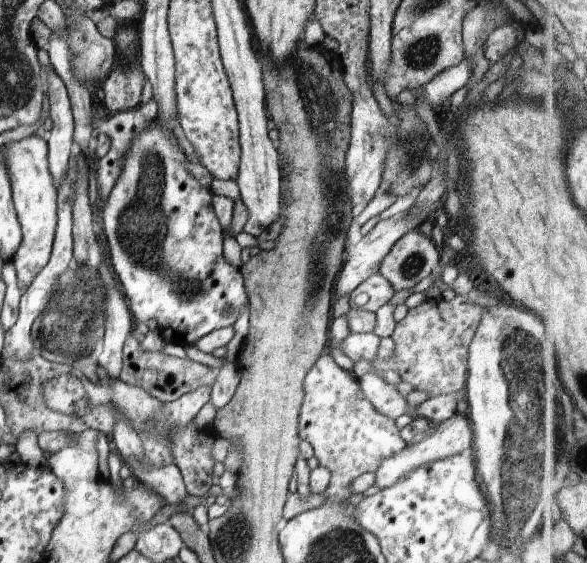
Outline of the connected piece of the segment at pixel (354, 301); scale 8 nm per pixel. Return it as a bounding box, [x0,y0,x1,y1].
[349,272,396,312]

